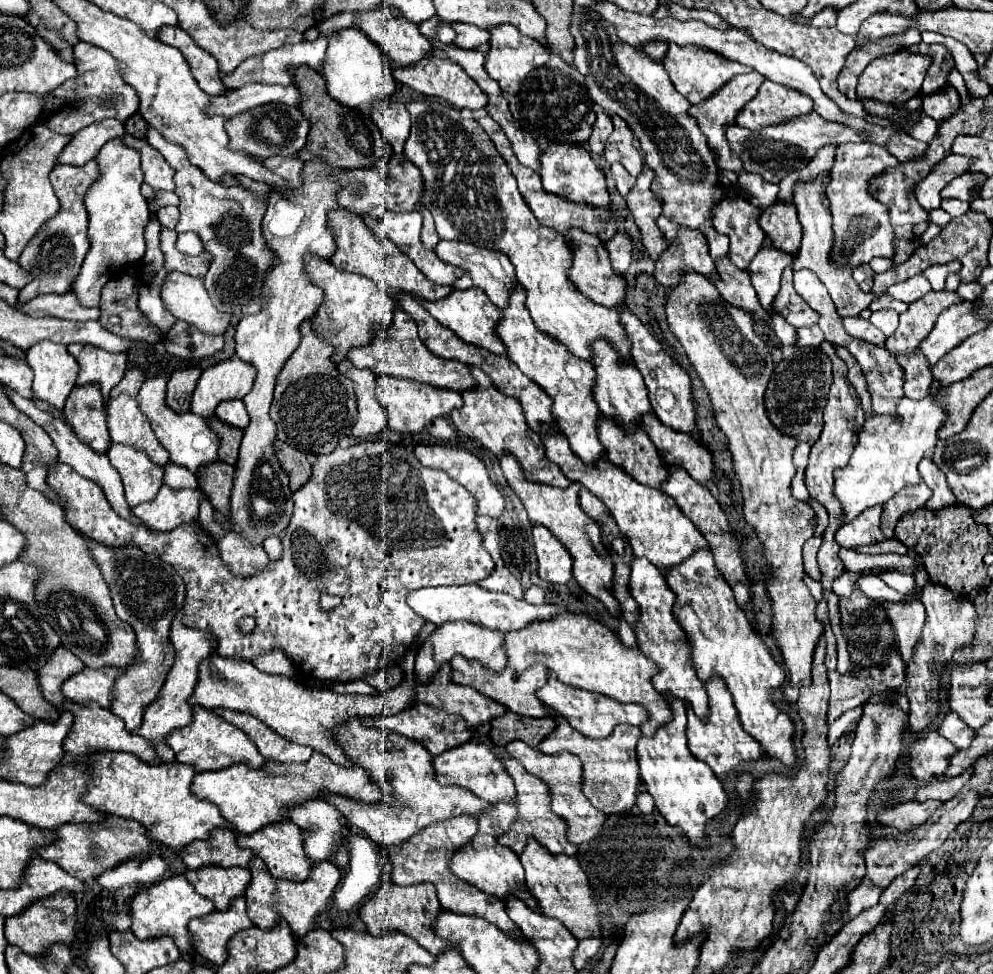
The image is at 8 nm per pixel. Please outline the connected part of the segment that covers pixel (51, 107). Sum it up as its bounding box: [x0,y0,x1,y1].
[41,42,139,134]

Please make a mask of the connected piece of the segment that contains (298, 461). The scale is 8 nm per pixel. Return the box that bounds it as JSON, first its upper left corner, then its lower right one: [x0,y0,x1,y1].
[277,442,311,492]

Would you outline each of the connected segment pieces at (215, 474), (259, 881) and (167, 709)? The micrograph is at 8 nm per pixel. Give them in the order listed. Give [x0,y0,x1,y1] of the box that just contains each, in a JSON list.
[[199,460,235,518],[245,858,339,940],[135,610,213,762]]

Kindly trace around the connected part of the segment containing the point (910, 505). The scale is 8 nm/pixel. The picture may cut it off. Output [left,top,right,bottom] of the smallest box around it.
[881,482,931,538]

